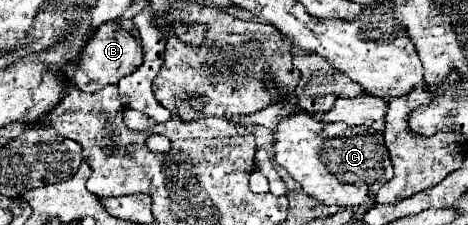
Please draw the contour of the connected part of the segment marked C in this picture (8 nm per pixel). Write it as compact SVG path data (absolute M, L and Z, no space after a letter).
M297 110L297 114L281 118L275 126L273 146L275 162L283 166L309 196L327 206L375 206L377 190L393 178L383 134L365 126L323 124Z

